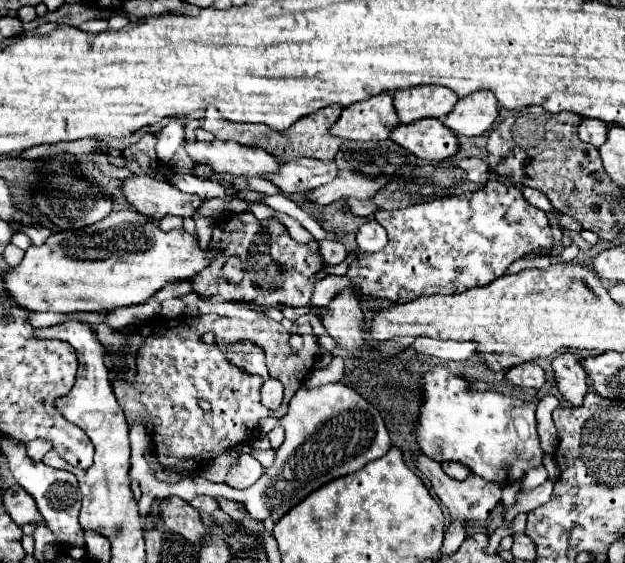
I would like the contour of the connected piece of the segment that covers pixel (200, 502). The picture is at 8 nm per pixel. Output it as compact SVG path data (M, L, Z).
M198 496L190 502L194 508L198 510L204 510L206 513L212 513L216 508L218 508L218 500L216 498L210 498L210 496Z

